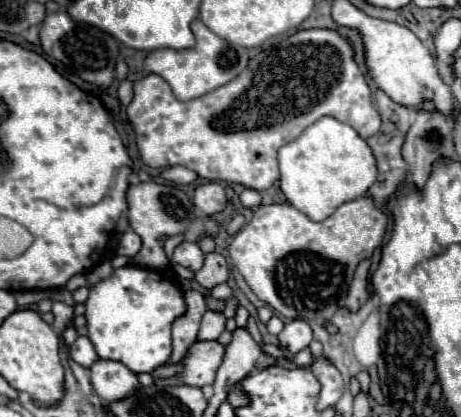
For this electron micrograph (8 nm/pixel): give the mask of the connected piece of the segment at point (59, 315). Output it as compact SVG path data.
M54 302L54 304L52 304L54 326L56 326L58 330L64 330L64 326L74 318L74 316L72 316L72 312L74 312L74 308L72 308L72 306L66 306L64 302Z

